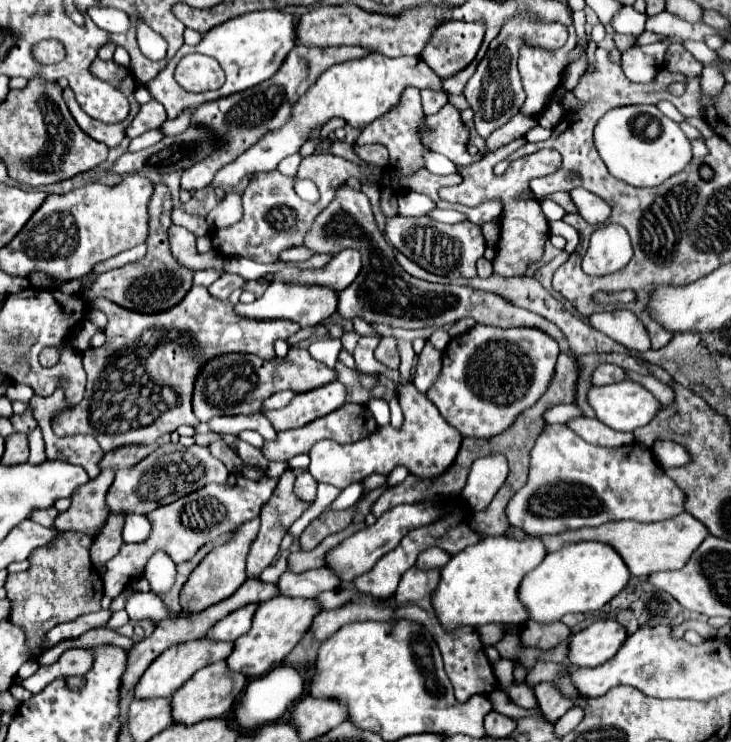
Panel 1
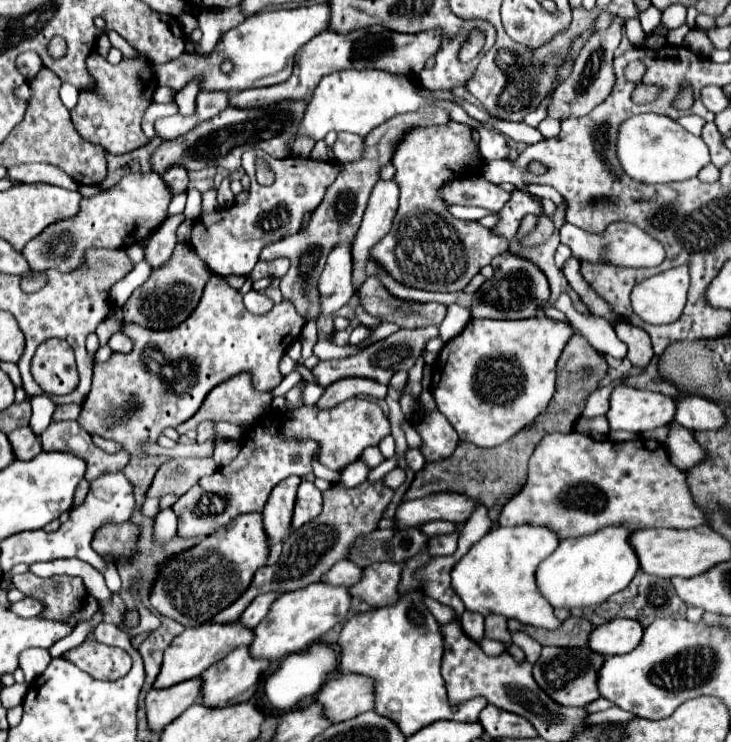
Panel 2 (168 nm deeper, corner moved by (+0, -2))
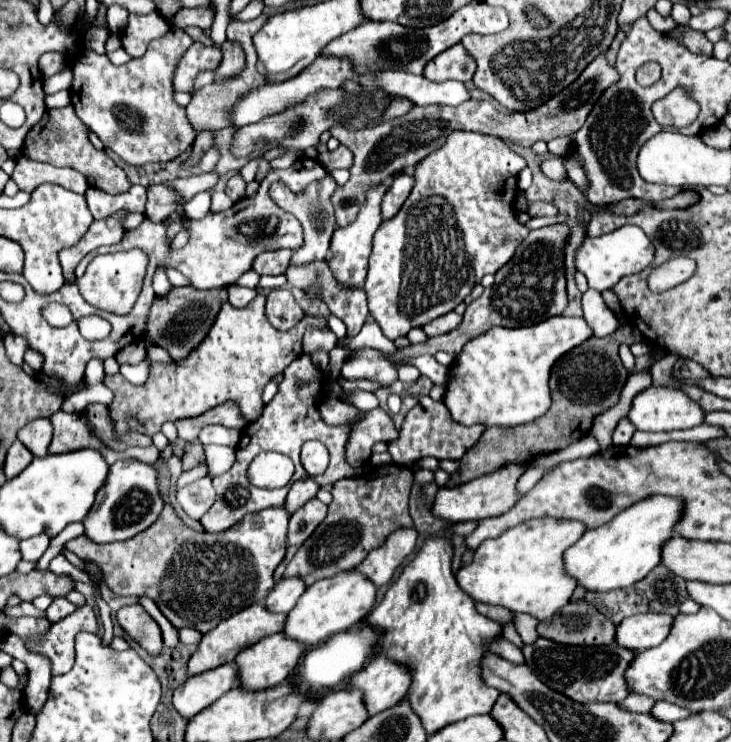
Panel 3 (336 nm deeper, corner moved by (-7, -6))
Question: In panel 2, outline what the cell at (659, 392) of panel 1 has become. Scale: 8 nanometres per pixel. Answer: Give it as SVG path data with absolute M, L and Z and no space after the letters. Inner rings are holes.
M671 423L671 433L667 439L667 451L671 461L679 467L679 469L691 469L695 465L699 465L701 461L705 461L705 449L701 445L697 445L695 437L691 435L691 431L683 429L677 423Z

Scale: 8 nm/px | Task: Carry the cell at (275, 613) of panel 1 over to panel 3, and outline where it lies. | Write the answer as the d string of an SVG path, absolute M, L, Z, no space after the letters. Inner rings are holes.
M344 571L330 579L320 579L302 593L300 601L288 613L284 623L284 635L300 641L304 647L316 647L328 641L332 635L350 629L352 625L360 623L372 609L376 599L376 587L358 571Z

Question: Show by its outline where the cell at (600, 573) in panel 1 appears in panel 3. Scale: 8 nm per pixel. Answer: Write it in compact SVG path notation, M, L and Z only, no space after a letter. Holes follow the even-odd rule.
M648 497L618 513L602 527L588 529L572 547L564 551L564 569L580 587L594 593L630 587L642 581L658 563L660 547L672 535L672 527L680 519L680 499Z

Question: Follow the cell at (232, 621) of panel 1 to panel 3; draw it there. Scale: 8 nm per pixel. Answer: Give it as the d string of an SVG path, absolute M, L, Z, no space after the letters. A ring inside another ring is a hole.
M292 577L292 579L282 579L276 583L276 587L270 591L270 595L264 601L264 607L270 613L288 613L298 597L306 591L306 585L300 577Z

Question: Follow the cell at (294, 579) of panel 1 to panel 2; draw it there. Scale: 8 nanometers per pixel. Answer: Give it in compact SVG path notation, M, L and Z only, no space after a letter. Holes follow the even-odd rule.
M339 561L337 565L333 565L333 569L329 569L329 573L325 575L325 581L329 581L331 585L355 585L361 581L361 567L357 567L353 561Z

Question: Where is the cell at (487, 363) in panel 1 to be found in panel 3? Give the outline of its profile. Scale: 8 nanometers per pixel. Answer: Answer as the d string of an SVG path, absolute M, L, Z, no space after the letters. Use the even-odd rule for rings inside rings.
M550 317L530 327L492 327L470 339L448 367L444 405L460 425L516 427L542 417L550 405L550 371L564 353L592 337L582 317Z

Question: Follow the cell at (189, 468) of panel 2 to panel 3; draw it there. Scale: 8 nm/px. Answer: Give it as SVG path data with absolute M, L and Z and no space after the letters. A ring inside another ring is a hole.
M192 443L186 445L186 453L182 457L182 469L184 471L192 471L198 465L206 463L206 455L204 455L204 447L200 443Z

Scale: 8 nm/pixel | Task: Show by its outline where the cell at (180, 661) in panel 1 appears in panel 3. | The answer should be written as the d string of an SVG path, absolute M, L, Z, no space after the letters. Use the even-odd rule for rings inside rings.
M250 605L248 609L236 613L236 617L230 617L230 619L222 621L216 629L202 635L196 651L188 659L188 677L194 677L194 673L204 673L208 669L216 669L220 665L232 663L234 657L242 649L258 643L260 639L264 639L264 637L268 637L272 633L280 633L282 627L284 627L284 619L286 619L284 613L274 615L274 613L266 611L262 605Z

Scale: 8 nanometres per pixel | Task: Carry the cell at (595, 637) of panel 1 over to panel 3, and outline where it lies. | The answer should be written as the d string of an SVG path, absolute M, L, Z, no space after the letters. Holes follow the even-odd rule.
M666 613L632 615L616 625L616 643L634 653L656 647L668 637L672 623L672 617Z

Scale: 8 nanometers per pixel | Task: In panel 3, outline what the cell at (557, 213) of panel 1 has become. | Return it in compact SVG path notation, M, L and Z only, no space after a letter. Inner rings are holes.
M624 225L606 235L584 237L584 241L576 249L576 269L586 275L590 289L604 291L616 285L624 275L644 271L648 265L652 265L654 255L656 251L652 249L652 241L648 239L648 235L636 225Z

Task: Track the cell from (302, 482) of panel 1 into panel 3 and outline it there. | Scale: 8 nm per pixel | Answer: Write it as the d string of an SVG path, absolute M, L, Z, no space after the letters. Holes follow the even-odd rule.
M316 497L310 499L304 507L300 507L292 517L290 517L290 527L288 527L288 545L300 547L312 531L324 521L326 517L326 505L318 501Z

